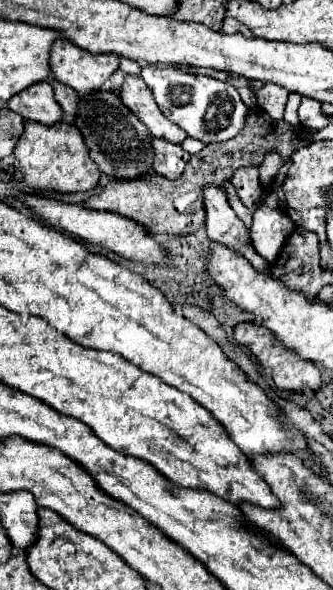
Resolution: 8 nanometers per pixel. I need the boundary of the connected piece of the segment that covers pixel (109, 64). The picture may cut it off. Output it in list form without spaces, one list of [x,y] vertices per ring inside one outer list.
[[[60,37],[50,51],[54,79],[72,87],[80,97],[100,91],[106,79],[118,69],[116,55],[92,55],[66,37]]]

